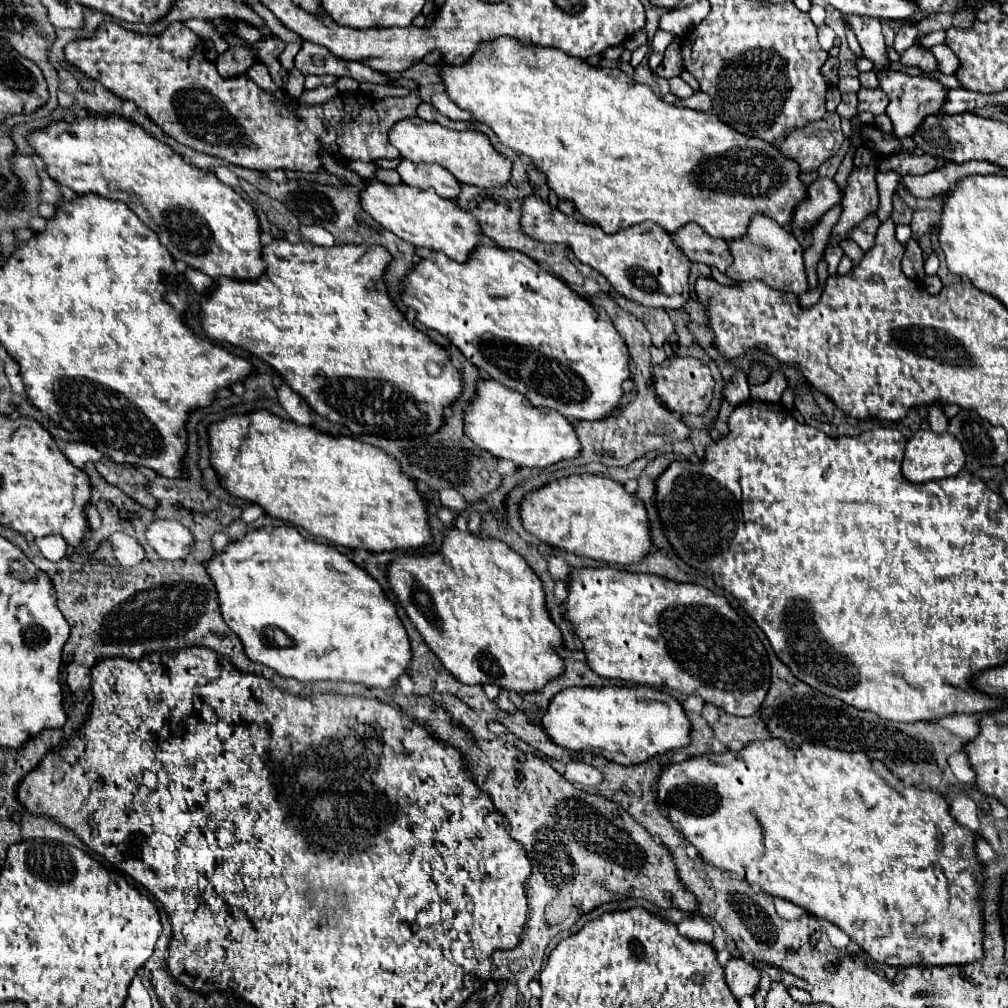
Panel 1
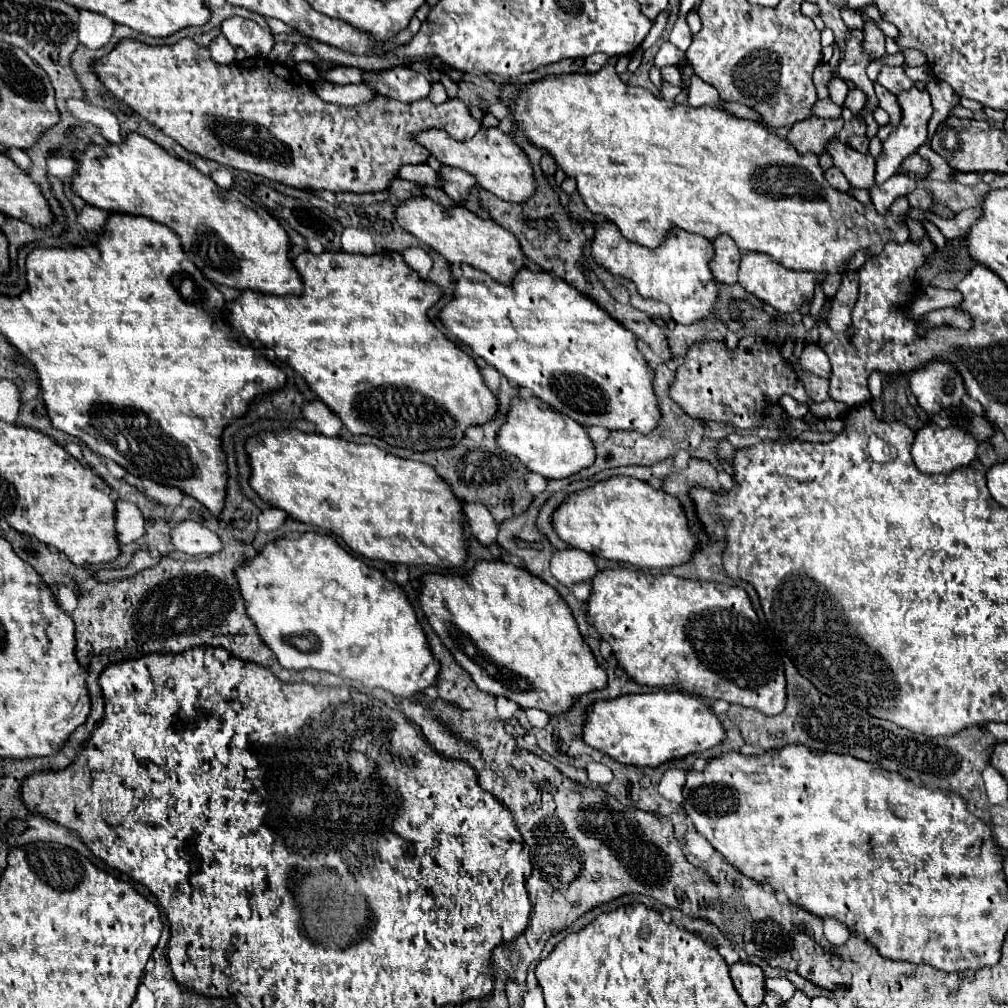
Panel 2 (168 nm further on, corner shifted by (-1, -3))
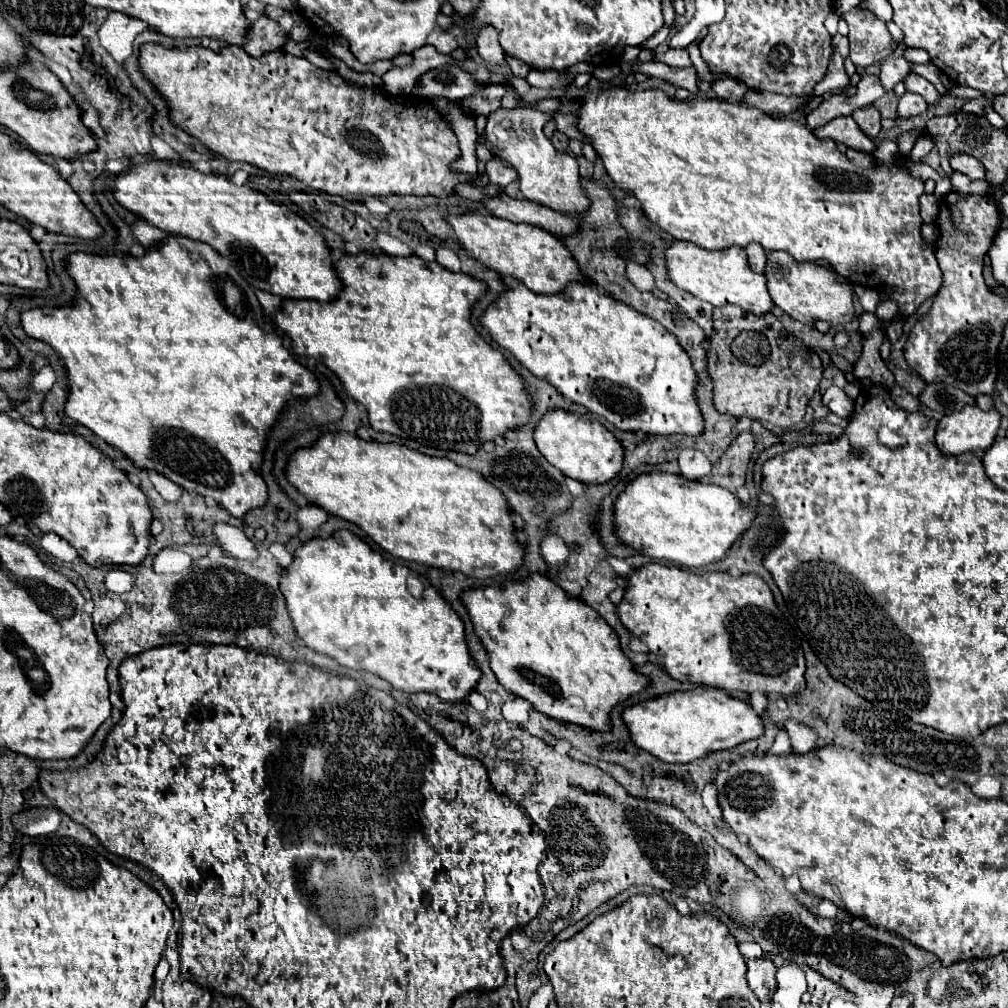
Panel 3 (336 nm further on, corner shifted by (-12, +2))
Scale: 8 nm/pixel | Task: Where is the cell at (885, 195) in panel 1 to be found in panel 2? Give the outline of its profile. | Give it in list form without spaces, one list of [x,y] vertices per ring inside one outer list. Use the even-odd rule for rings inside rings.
[[[912,87],[908,91],[898,93],[896,99],[898,99],[898,105],[902,109],[902,119],[900,119],[898,127],[884,141],[884,153],[878,157],[878,163],[876,163],[876,185],[882,185],[890,177],[894,177],[898,173],[902,159],[916,153],[916,149],[928,141],[928,121],[932,117],[932,105],[930,105],[928,91],[926,89],[920,91],[920,89]]]

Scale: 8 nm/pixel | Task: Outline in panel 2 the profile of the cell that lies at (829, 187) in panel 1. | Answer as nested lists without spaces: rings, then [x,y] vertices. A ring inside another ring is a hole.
[[[832,167],[832,169],[828,169],[828,171],[824,171],[824,179],[830,183],[830,187],[834,187],[834,189],[838,189],[838,191],[852,191],[852,187],[848,187],[848,181],[844,179],[844,175],[836,169],[836,167]]]

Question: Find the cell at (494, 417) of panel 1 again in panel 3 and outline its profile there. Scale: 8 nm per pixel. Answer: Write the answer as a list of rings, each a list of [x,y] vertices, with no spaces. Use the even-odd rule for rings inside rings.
[[[565,410],[547,412],[535,430],[535,444],[539,452],[555,468],[563,470],[569,478],[585,484],[605,484],[615,478],[623,468],[623,446],[611,430],[607,430],[599,420],[577,420],[583,418]]]

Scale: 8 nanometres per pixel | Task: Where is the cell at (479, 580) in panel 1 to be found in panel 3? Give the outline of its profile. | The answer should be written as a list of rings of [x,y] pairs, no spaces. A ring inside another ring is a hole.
[[[531,574],[523,582],[509,582],[507,590],[497,586],[467,590],[461,598],[475,624],[475,632],[491,656],[491,670],[497,680],[519,698],[529,700],[537,712],[549,718],[571,722],[595,732],[607,732],[611,730],[609,714],[613,706],[649,686],[649,678],[639,674],[633,662],[623,654],[615,630],[591,606],[583,600],[571,598],[543,574]]]

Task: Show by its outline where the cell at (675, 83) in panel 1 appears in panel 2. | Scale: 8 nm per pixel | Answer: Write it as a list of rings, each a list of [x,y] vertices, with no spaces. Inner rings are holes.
[[[670,65],[670,67],[664,67],[662,69],[662,79],[664,81],[668,81],[670,85],[676,85],[676,87],[682,87],[682,75],[680,75],[680,71],[678,71],[678,67],[676,65]]]

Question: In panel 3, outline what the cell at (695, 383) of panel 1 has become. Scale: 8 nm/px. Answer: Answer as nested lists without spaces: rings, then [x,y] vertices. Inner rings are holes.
[[[721,306],[715,308],[715,336],[711,338],[711,350],[709,350],[709,370],[711,380],[715,384],[715,406],[723,410],[723,414],[731,414],[735,418],[747,416],[759,422],[767,422],[773,426],[793,426],[805,416],[805,408],[809,398],[819,386],[823,366],[821,358],[815,350],[805,346],[799,338],[795,338],[791,332],[783,328],[783,324],[773,316],[755,316],[747,310],[741,310],[739,306]]]

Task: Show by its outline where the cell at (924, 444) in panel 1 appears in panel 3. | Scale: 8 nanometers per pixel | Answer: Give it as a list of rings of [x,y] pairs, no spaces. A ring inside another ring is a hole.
[[[967,406],[963,412],[941,418],[935,440],[939,450],[951,456],[987,450],[997,436],[999,422],[1001,414],[997,408],[979,410],[977,406]]]

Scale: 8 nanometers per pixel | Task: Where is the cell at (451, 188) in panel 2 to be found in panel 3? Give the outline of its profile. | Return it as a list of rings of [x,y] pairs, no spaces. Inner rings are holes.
[[[491,158],[487,162],[485,172],[489,176],[489,182],[491,184],[499,184],[499,186],[507,186],[517,178],[517,172],[513,168],[509,168],[507,164],[503,164],[499,158]]]

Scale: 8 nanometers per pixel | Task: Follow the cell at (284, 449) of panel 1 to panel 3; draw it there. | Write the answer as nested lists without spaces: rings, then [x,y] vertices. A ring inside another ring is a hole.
[[[323,434],[313,446],[297,450],[287,464],[287,478],[313,504],[365,530],[391,556],[431,568],[461,572],[471,578],[511,574],[523,564],[523,546],[517,542],[511,508],[505,494],[475,470],[457,466],[449,458],[427,456],[403,444],[367,442],[351,434]]]

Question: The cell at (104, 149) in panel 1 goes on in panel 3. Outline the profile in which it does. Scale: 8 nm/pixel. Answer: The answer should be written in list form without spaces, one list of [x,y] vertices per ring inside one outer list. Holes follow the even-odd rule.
[[[155,160],[131,162],[131,166],[133,170],[115,176],[117,202],[167,234],[207,242],[219,254],[229,258],[253,288],[277,294],[285,300],[309,298],[317,302],[331,302],[343,290],[343,282],[339,280],[339,274],[331,262],[331,250],[325,244],[325,238],[289,206],[275,204],[263,192],[257,192],[249,186],[235,186],[229,178],[217,176],[213,172],[203,174],[193,168]]]

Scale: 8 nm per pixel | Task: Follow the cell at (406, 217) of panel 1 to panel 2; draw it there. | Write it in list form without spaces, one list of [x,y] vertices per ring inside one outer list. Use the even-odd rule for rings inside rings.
[[[410,197],[396,205],[394,217],[398,225],[404,227],[404,231],[418,237],[452,265],[466,263],[502,283],[510,283],[512,273],[524,267],[524,255],[520,251],[518,239],[492,219],[482,219],[464,207],[444,207],[426,197]]]

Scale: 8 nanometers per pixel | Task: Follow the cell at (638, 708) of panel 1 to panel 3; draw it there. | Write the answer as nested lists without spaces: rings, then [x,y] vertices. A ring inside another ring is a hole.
[[[705,686],[687,690],[687,692],[671,692],[671,694],[635,704],[631,708],[625,708],[623,720],[631,732],[631,740],[641,750],[645,750],[665,762],[693,762],[693,760],[699,760],[711,752],[731,750],[731,748],[739,746],[741,742],[759,738],[763,734],[763,720],[747,702],[731,698],[725,690],[705,688]]]

